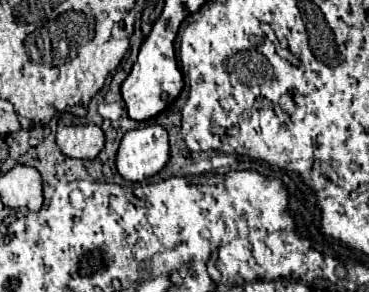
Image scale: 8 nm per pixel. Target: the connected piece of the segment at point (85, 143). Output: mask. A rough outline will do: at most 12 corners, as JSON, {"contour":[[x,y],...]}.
{"contour":[[59,125],[59,149],[95,159],[105,147],[97,125]]}

